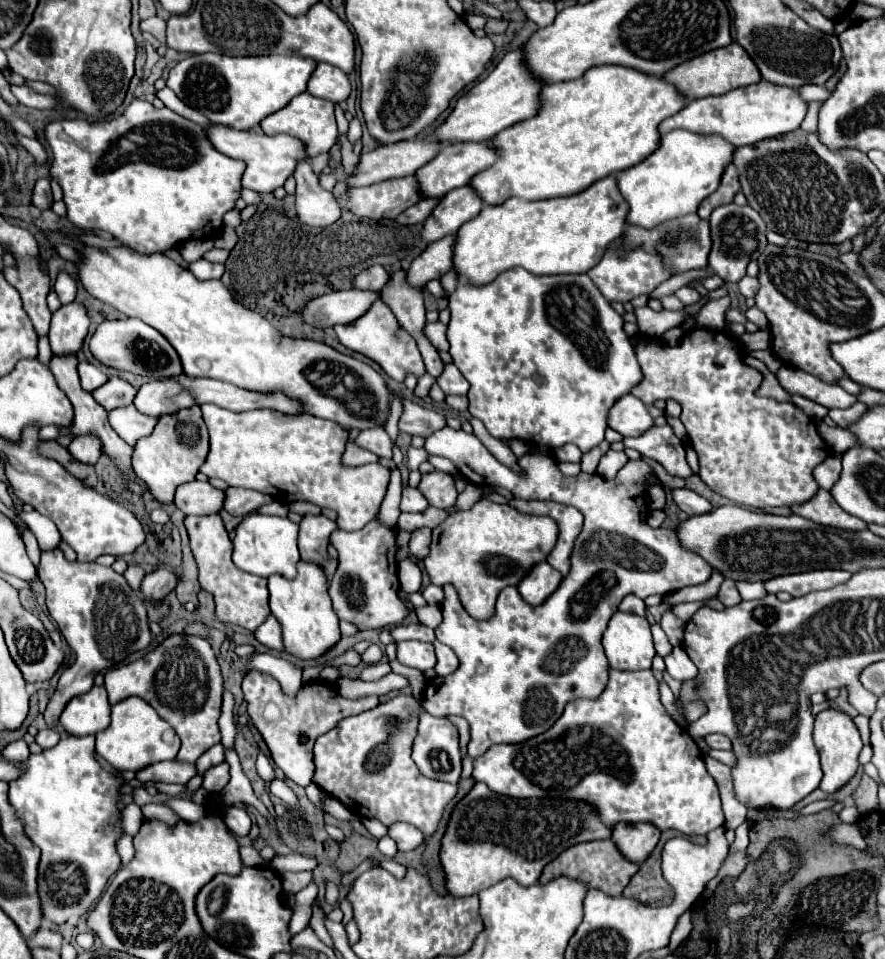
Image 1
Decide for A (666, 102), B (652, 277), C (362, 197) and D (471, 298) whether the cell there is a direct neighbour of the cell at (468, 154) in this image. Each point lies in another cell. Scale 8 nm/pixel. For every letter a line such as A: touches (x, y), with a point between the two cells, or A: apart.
A: touches (487, 166)
B: apart
C: touches (417, 186)
D: apart

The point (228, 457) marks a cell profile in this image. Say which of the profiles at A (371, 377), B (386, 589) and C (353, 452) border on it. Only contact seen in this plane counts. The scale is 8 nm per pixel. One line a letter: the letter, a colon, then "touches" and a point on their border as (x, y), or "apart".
A: touches (326, 419)
B: touches (356, 530)
C: touches (352, 466)

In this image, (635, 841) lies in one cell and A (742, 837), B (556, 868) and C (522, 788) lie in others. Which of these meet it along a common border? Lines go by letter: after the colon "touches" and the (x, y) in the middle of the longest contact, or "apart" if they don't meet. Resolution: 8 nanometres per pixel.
A: apart
B: touches (622, 854)
C: touches (637, 824)

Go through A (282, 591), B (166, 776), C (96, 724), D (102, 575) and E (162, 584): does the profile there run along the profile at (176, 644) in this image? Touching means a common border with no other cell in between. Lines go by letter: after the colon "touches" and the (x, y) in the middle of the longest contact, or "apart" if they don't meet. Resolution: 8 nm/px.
A: apart
B: touches (185, 760)
C: touches (107, 695)
D: touches (112, 667)
E: apart

